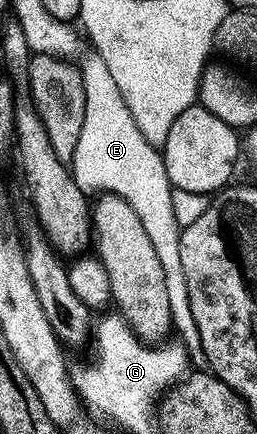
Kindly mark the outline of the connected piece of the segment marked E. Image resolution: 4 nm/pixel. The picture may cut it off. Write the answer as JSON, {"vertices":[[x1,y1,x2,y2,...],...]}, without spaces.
{"vertices":[[90,52,89,56,82,56,78,62,79,71,82,75,82,85,85,87,85,120,82,123,81,136,77,148,69,162,69,168,74,175,74,182,81,191,88,195,101,192,117,194,133,207,137,212,138,219,144,224,149,239,152,240,153,249,157,253,157,259,161,262,162,271,165,274,165,289,168,292,171,323,174,332,181,338,180,342,187,352,188,362,196,372,208,372,210,365,205,355,204,347,201,346,201,335,194,322,192,308,189,305,188,283,185,282,185,269,181,265,181,253,179,249,179,234,181,226,173,215,173,188,169,175,166,174,166,164,163,161,162,152,156,146,150,145,141,135,137,123,133,123,132,112,124,101,124,96,118,90,105,59,96,52]]}

